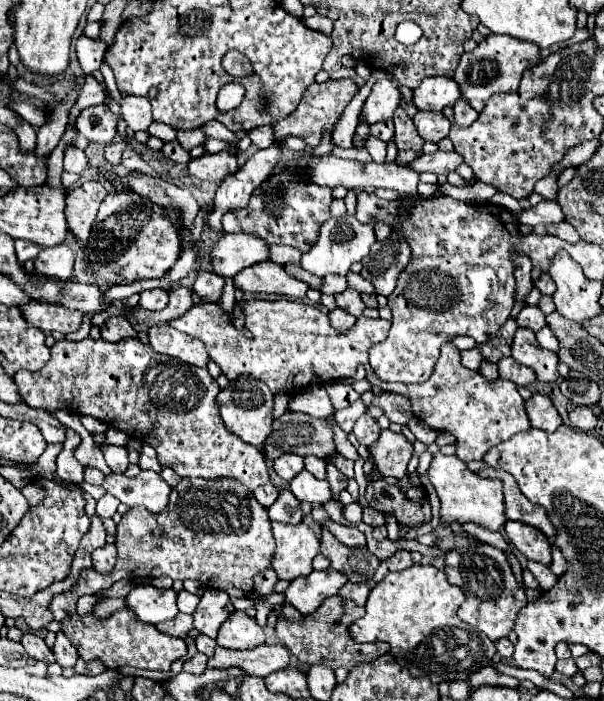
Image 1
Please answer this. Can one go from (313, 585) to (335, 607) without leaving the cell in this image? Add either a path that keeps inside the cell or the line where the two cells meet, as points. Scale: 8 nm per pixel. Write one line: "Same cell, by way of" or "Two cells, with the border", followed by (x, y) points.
Two cells, with the border (284, 605), (290, 605), (291, 607), (294, 607), (302, 616), (307, 616), (316, 612), (316, 610), (318, 610), (318, 608), (328, 598), (338, 595)

